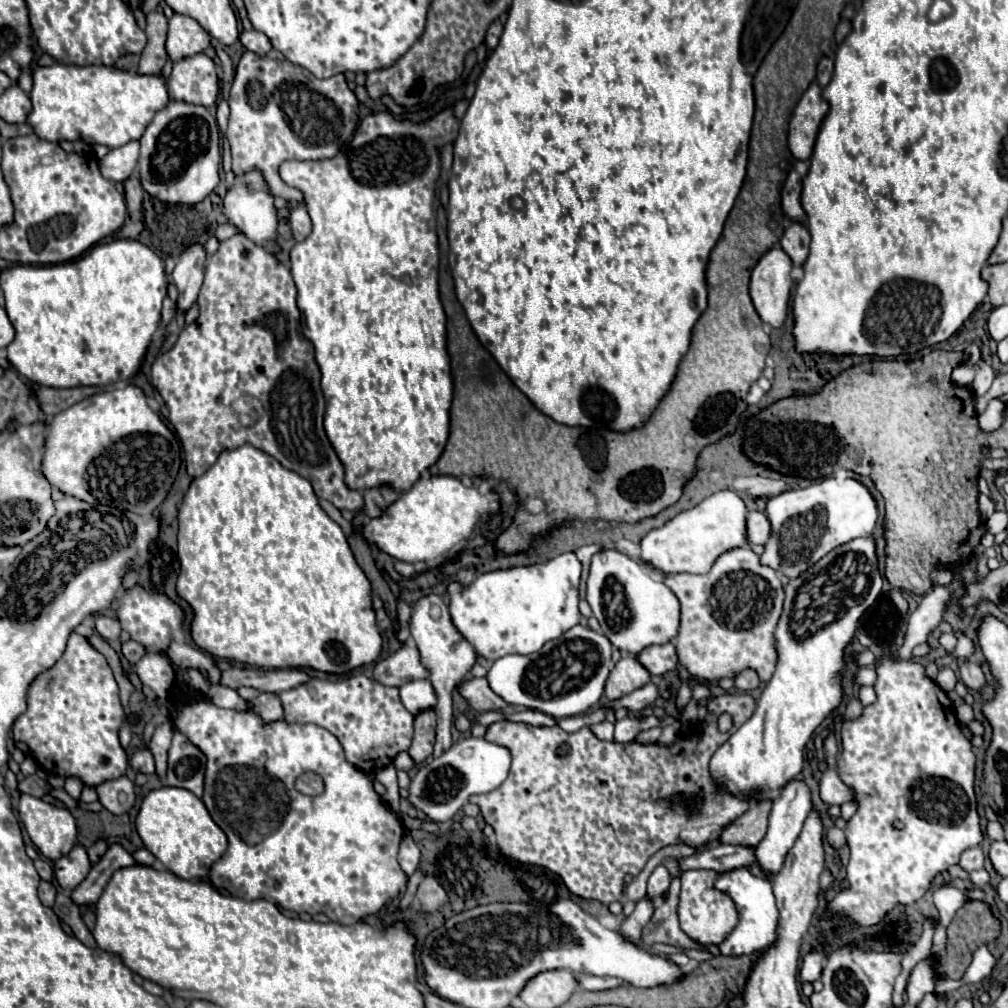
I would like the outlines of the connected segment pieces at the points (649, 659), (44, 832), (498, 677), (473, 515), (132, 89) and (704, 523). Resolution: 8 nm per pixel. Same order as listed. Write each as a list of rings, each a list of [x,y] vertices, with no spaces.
[[[672,642],[668,644],[652,644],[652,646],[646,646],[640,654],[636,654],[638,662],[650,672],[650,674],[666,674],[668,670],[672,670],[678,662],[678,656],[676,656],[676,648]]]
[[[22,794],[18,814],[30,840],[48,860],[66,856],[76,844],[76,822],[70,810]]]
[[[576,624],[564,636],[546,642],[540,652],[528,656],[502,656],[488,674],[488,686],[510,706],[534,708],[554,718],[566,718],[588,712],[600,704],[604,684],[612,668],[612,644],[604,634],[584,624]]]
[[[430,476],[420,478],[408,492],[400,494],[396,504],[388,508],[380,518],[372,518],[364,526],[364,536],[376,542],[380,550],[396,560],[404,562],[424,562],[434,560],[438,554],[448,552],[458,542],[472,536],[474,528],[496,530],[504,520],[504,510],[500,496],[490,490],[480,494],[480,484],[472,482],[466,486],[456,476]]]
[[[38,66],[32,72],[32,80],[32,112],[26,122],[38,138],[48,142],[84,140],[108,148],[124,146],[130,140],[138,140],[152,116],[170,100],[162,76],[140,76],[108,66]]]
[[[732,490],[716,492],[704,498],[698,506],[680,512],[660,528],[650,530],[640,540],[640,558],[642,562],[650,564],[654,570],[668,574],[690,572],[690,574],[706,574],[716,556],[726,550],[746,546],[744,540],[744,520],[746,520],[746,504],[742,498]]]

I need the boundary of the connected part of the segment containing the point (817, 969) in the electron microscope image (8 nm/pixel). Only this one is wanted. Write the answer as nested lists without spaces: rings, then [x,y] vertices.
[[[818,948],[810,950],[806,956],[804,956],[804,962],[802,962],[802,968],[800,968],[800,980],[808,980],[808,982],[814,982],[820,978],[820,972],[822,972],[822,960],[826,958],[826,954]]]

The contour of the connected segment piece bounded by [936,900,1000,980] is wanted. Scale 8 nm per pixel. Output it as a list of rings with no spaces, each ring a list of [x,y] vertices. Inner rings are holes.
[[[968,900],[960,910],[958,914],[954,916],[952,924],[948,926],[948,946],[946,946],[946,956],[940,958],[936,962],[936,970],[942,974],[942,976],[950,976],[954,980],[962,978],[962,974],[966,972],[966,968],[970,966],[972,962],[972,954],[974,950],[980,946],[980,944],[986,944],[990,940],[994,940],[996,936],[1000,934],[1000,924],[998,920],[990,914],[990,908],[984,904],[984,902],[976,902],[976,900]]]

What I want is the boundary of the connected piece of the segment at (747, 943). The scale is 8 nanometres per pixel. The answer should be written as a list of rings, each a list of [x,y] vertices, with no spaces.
[[[746,866],[734,868],[730,872],[724,872],[716,878],[714,888],[728,894],[734,900],[736,912],[738,912],[738,924],[736,928],[718,944],[718,950],[722,956],[744,956],[764,950],[772,940],[776,938],[776,920],[778,920],[778,908],[772,894],[772,884],[768,880],[754,876]]]

